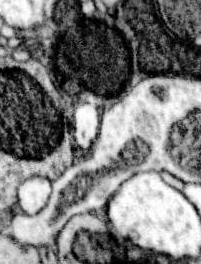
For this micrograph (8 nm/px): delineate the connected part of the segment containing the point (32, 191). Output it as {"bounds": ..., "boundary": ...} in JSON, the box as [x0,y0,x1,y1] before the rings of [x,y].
{"bounds":[18,178,50,214],"boundary":[[[28,178],[18,188],[18,206],[24,214],[40,212],[50,198],[50,182],[46,178]]]}

